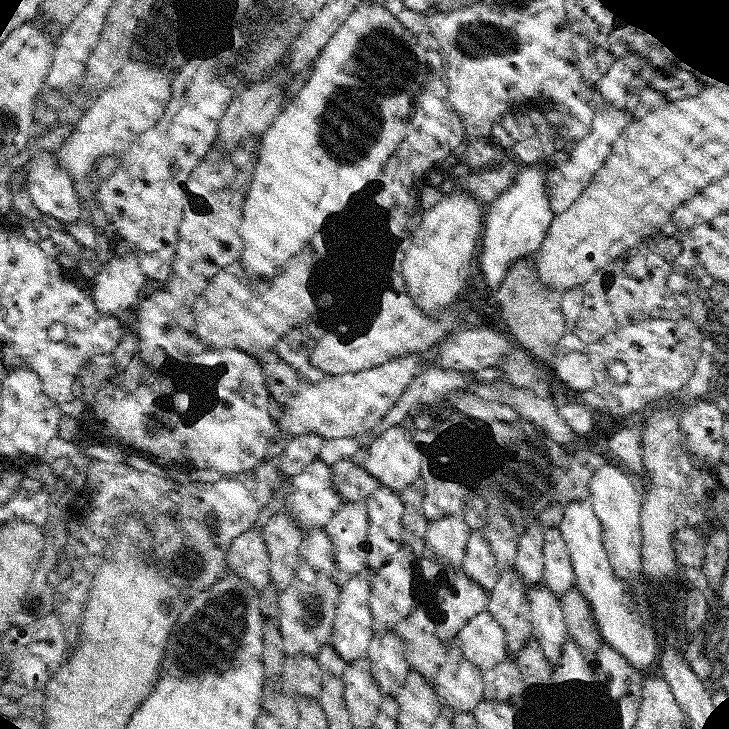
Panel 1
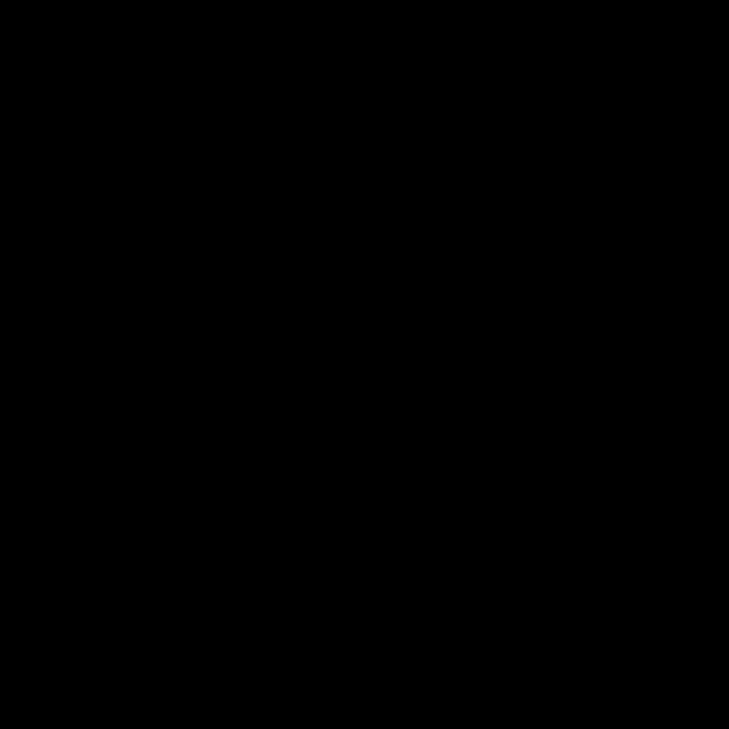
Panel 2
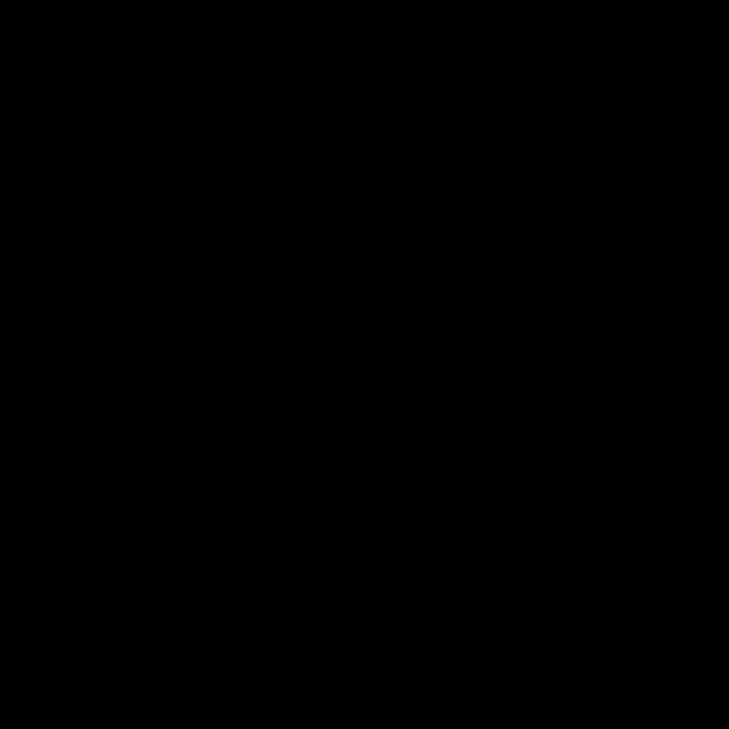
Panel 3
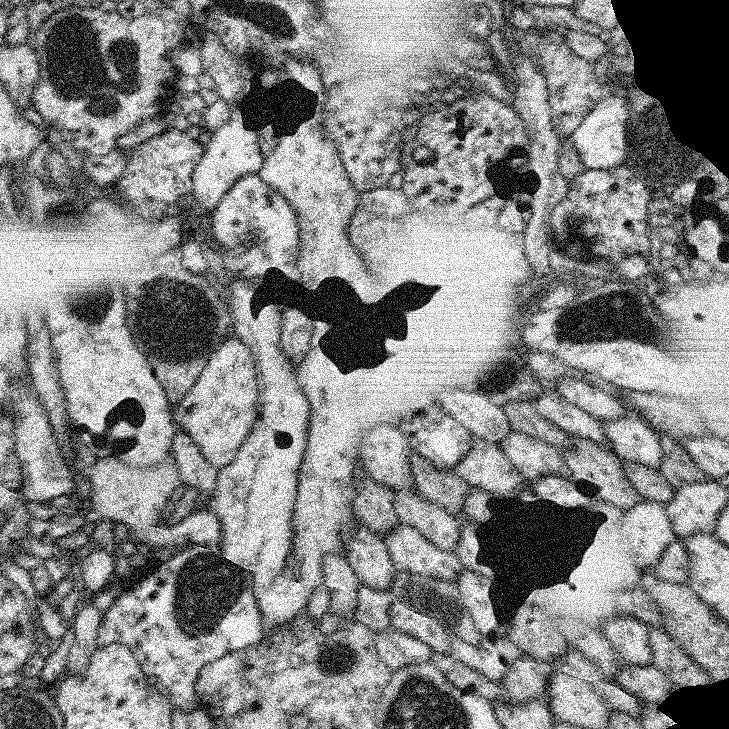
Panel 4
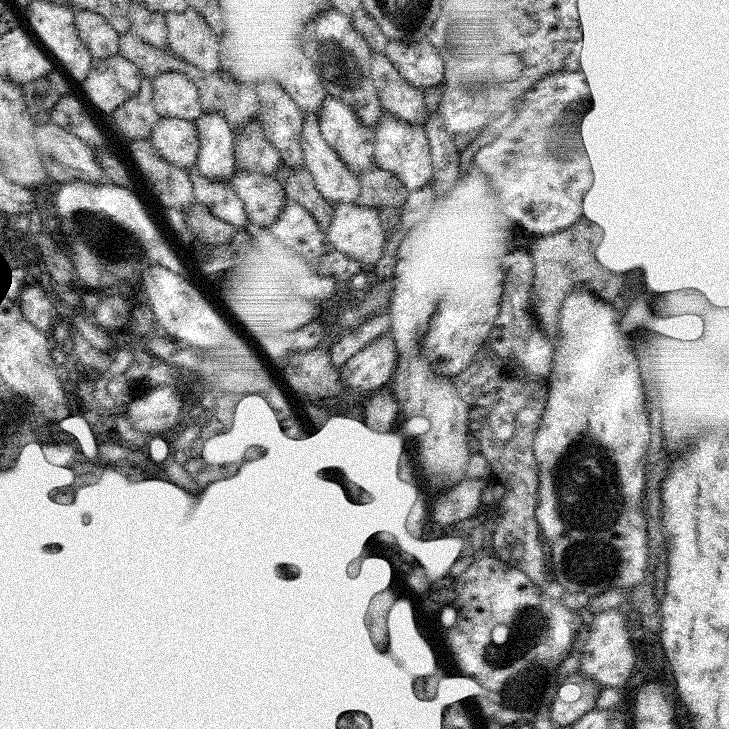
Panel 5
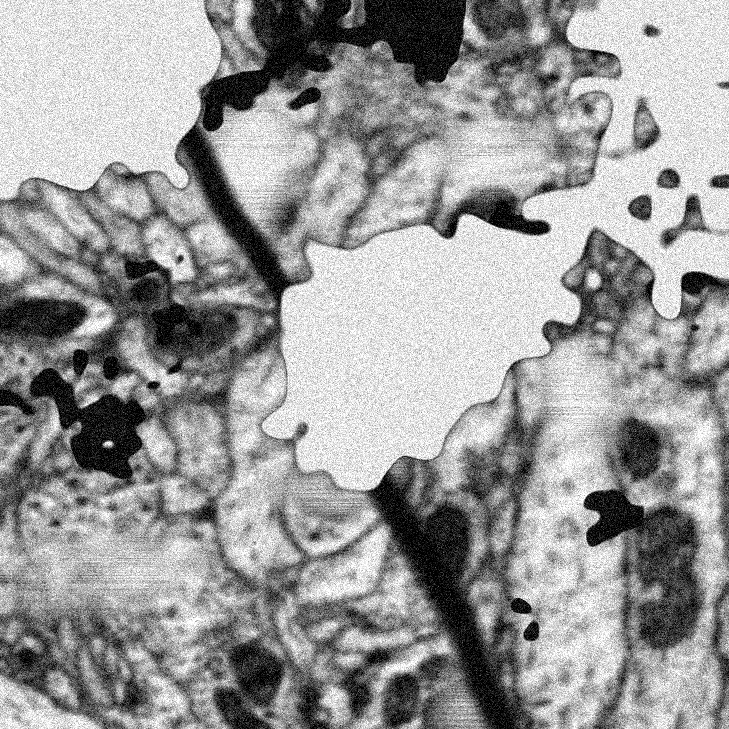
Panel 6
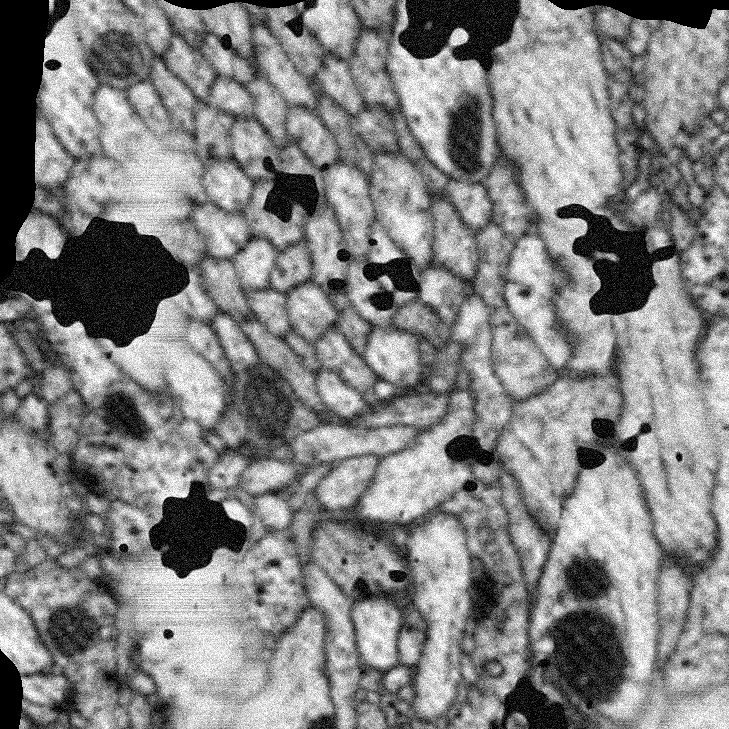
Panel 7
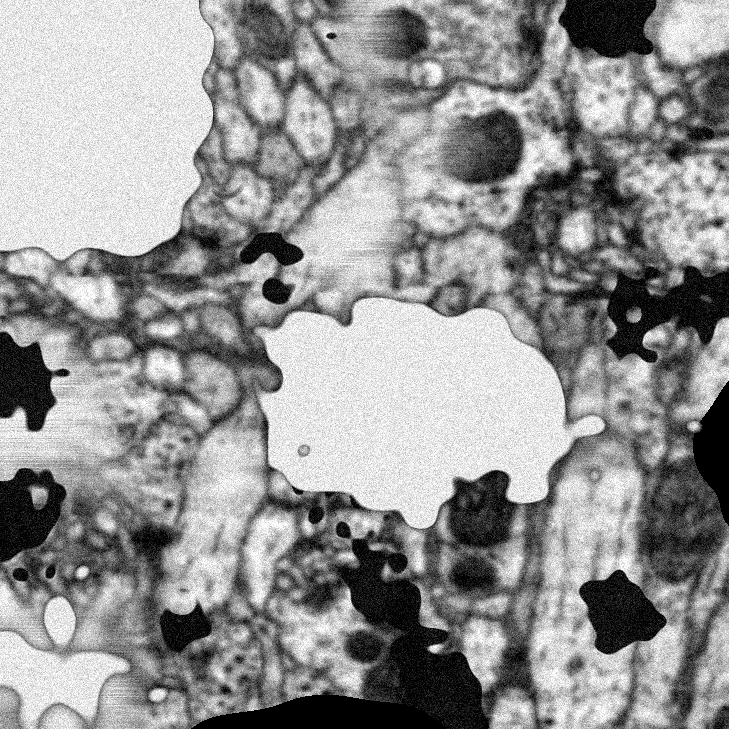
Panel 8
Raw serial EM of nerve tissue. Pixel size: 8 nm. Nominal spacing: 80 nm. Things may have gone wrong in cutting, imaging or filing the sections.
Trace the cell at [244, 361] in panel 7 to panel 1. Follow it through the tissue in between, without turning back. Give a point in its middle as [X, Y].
[529, 566]

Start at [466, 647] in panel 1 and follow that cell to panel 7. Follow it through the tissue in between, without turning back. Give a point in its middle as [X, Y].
[225, 233]

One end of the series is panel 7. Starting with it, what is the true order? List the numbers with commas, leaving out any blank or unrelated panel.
7, 1, 5, 8, 4, 6

